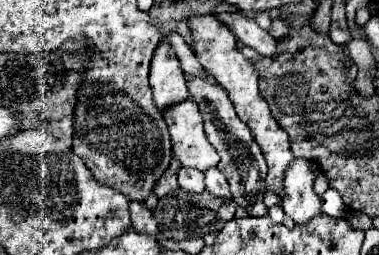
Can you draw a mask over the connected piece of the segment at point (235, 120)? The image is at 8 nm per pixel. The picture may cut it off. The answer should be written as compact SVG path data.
M191 76L187 80L187 90L189 90L191 100L197 102L199 112L205 120L205 132L209 136L209 142L213 142L213 146L217 148L217 152L221 156L221 162L217 168L227 176L233 200L255 218L267 216L267 208L263 206L265 184L263 184L263 174L261 174L261 172L267 172L267 162L263 158L259 144L251 136L249 126L245 122L241 122L239 116L235 114L235 108L231 104L225 88L217 82L213 82L213 76L209 76L209 78Z

